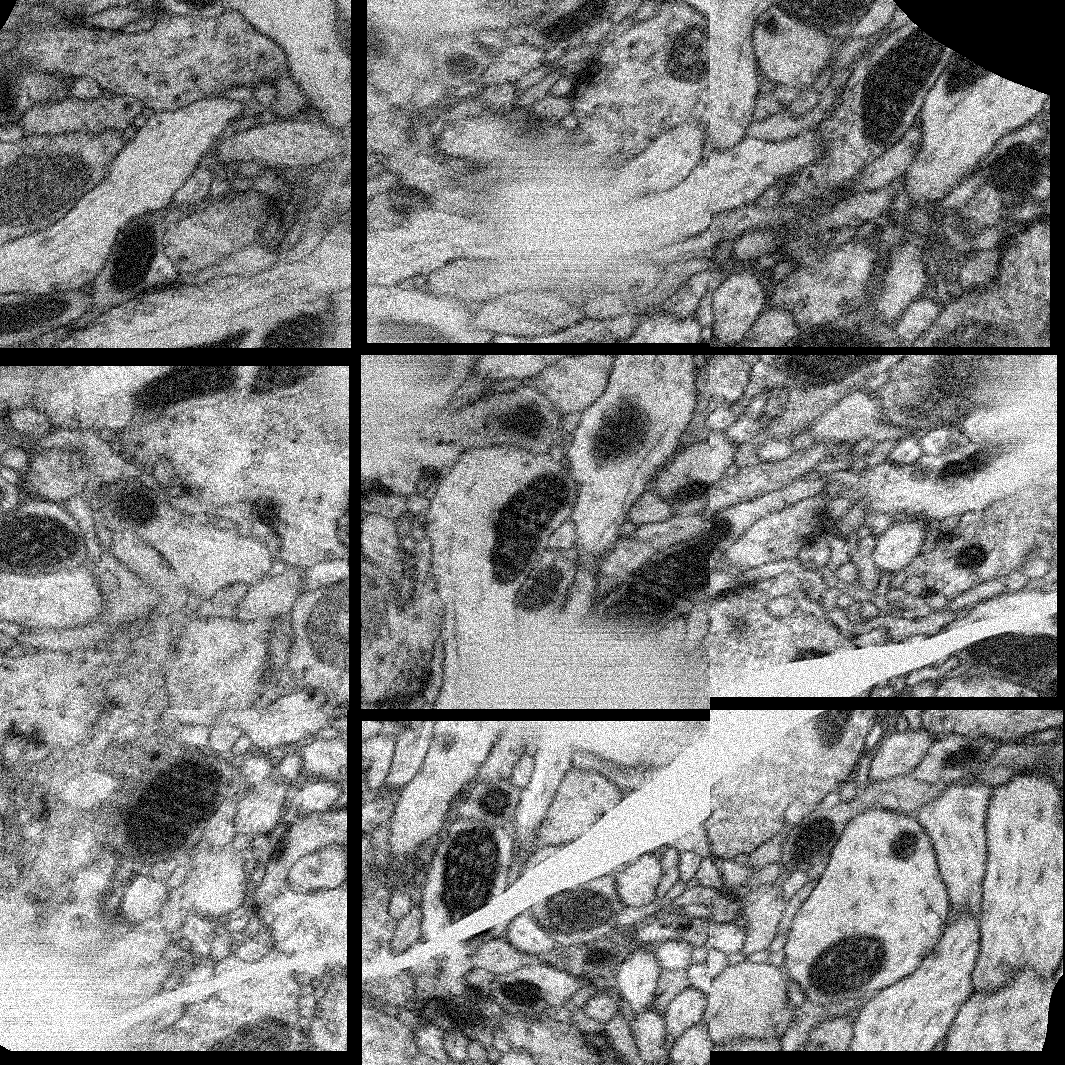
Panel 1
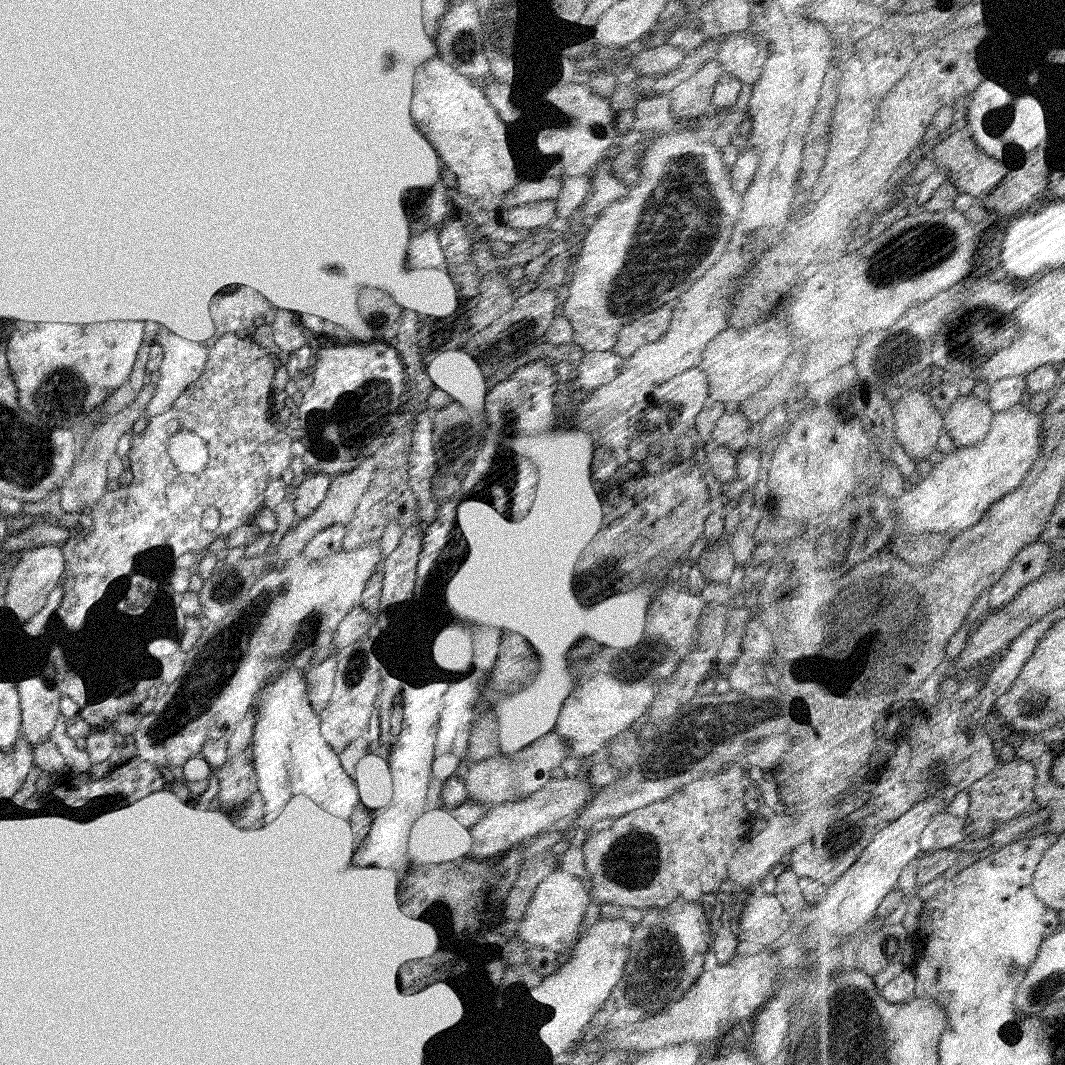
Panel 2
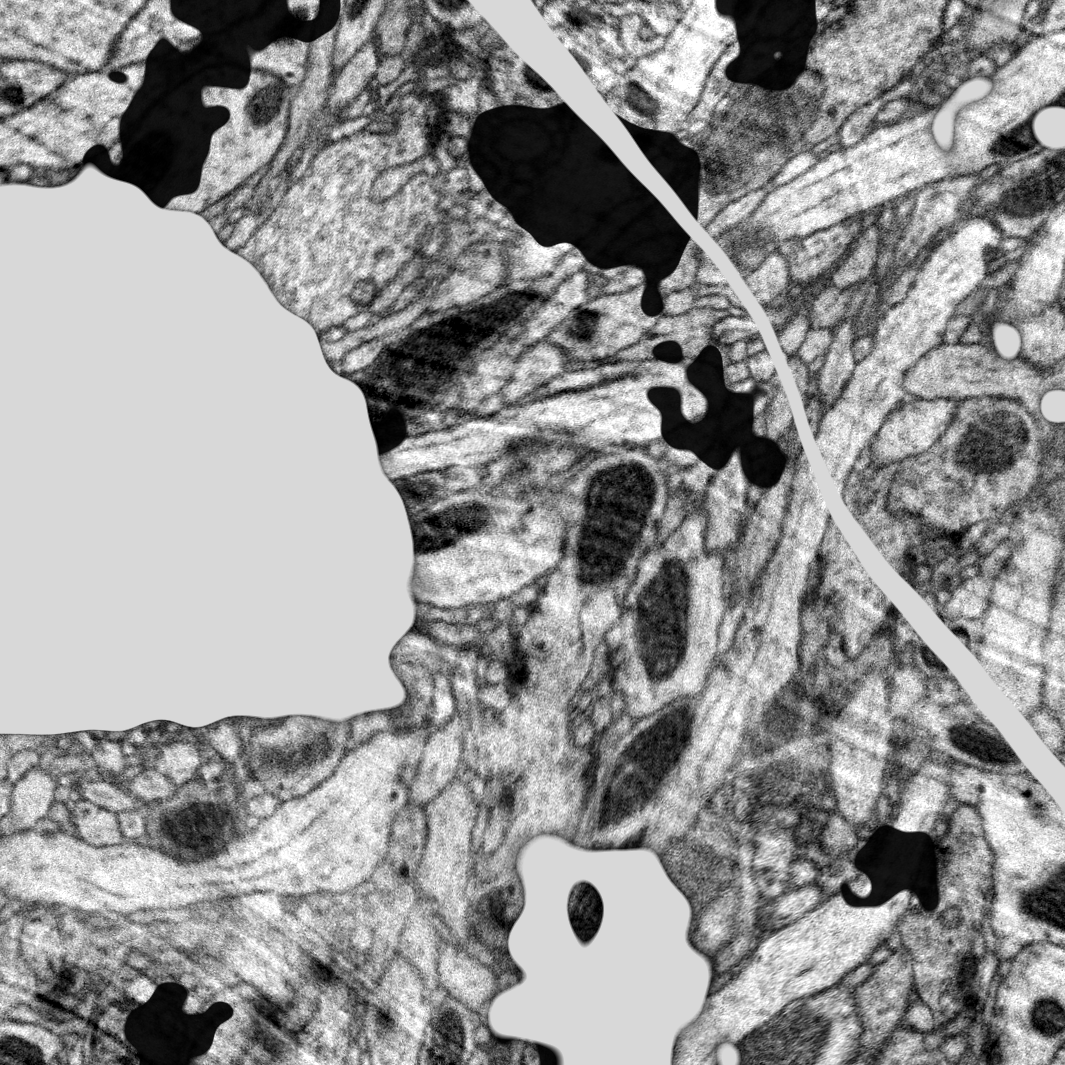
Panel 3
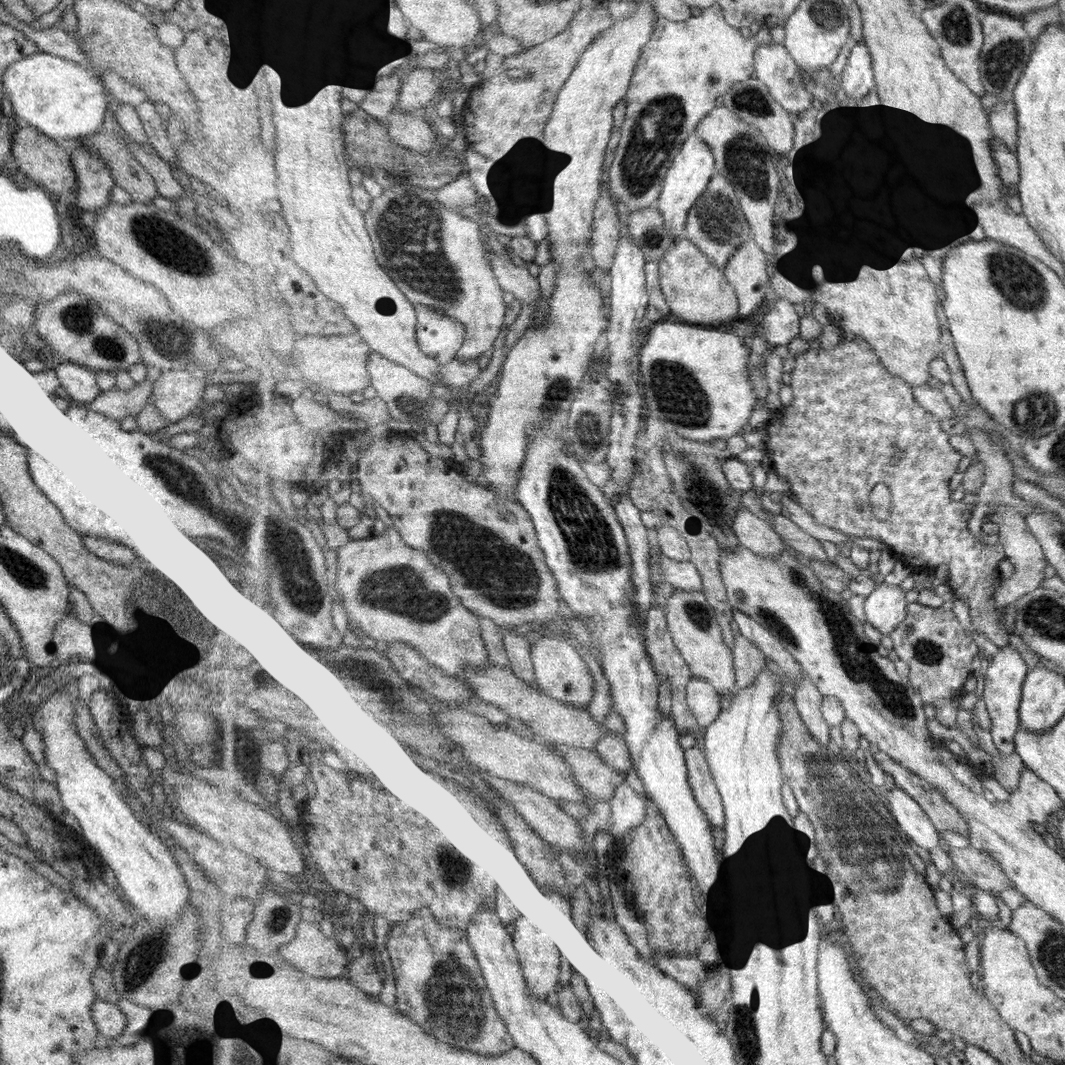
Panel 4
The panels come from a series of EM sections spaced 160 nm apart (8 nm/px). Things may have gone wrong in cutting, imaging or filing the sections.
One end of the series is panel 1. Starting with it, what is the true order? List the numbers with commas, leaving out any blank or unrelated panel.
1, 3, 4, 2

